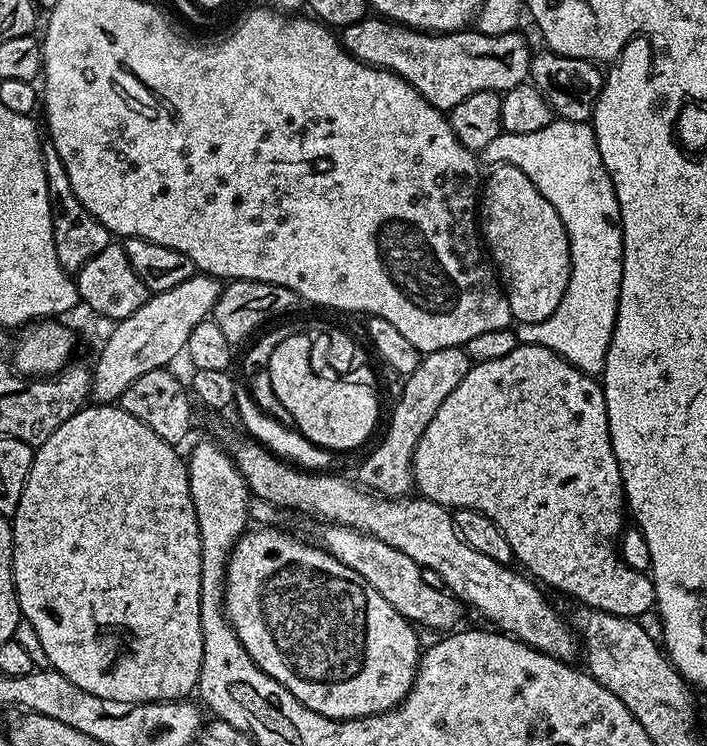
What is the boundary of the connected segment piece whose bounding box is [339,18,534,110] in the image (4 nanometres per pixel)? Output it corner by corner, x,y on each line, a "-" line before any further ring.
365,18
348,24
339,33
340,43
354,58
364,64
372,64
375,68
387,68
389,72
398,74
426,102
430,102
438,109
450,110
462,102
462,98
470,98
470,94
478,94
478,90
506,93
514,86
525,83
532,70
533,49
528,49
528,40
520,36
519,31
501,32
494,36
487,36
484,32
475,30
461,30
459,32
442,32
433,34
414,28
405,28
404,25
395,23
387,18

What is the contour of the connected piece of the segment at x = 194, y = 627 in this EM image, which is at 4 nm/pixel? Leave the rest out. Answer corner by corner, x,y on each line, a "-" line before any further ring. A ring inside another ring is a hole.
93,403
91,406
85,406
79,412
75,412
46,442
35,449
30,474
26,478
26,486
22,490
22,498
18,502
18,510
10,518
12,525
12,581
16,587
16,601
20,607
20,614
23,619
34,626
38,639
42,642
42,650
46,650
48,664
57,672
61,672
74,686
82,686
90,694
98,694
98,698
110,698
114,702
134,702
135,704
145,704
146,702
158,702
159,700
183,700
191,697
197,691
200,682
200,667
202,666
202,622
200,621
200,579
202,578
202,558
200,557
200,531
196,521
196,511
194,502
190,494
190,482
188,481
188,466
183,455
179,456
177,449
173,445
167,444
150,426
138,422
134,414
126,414
115,403
98,404

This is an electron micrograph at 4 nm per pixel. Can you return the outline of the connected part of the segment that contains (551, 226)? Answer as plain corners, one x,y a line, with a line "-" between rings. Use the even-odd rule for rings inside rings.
497,164
492,173
482,180
482,195
478,200
478,220
482,225
482,240
490,253
491,263
502,281
502,287
512,311
513,321
529,324
542,322
558,310
558,302
562,302
562,294
566,294
566,286
570,282
572,259
570,258
570,242
566,234
566,226
562,218
558,218
558,210
538,194
538,186
518,170
518,166

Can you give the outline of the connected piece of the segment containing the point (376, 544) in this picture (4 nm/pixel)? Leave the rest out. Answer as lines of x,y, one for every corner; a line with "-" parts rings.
328,524
320,532
319,547
329,552
338,562
350,566
354,574
362,574
398,614
402,614
413,625
421,629
433,628
442,634
455,629
460,620
461,601
445,589
435,589
422,578
422,568
414,562
414,558
406,558
402,550
394,550
394,546
386,546
373,536
365,536
357,528
344,528
341,524

